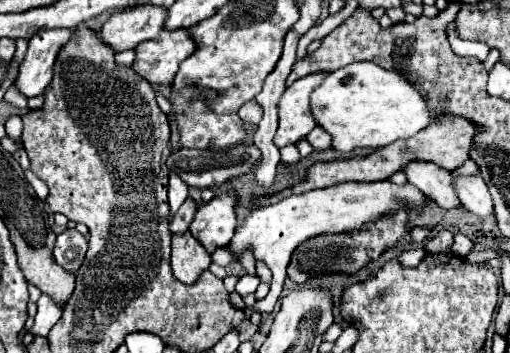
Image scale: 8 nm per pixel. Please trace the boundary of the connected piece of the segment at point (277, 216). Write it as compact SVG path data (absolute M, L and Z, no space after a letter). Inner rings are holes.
M374 181L374 183L340 183L328 189L316 189L302 195L292 195L286 199L280 199L274 205L262 207L252 211L242 227L236 229L236 235L230 241L230 251L234 261L240 261L244 251L250 251L254 255L254 261L262 261L272 271L272 289L270 293L256 303L256 311L260 313L272 313L276 301L282 295L282 283L286 279L286 267L290 263L290 255L298 243L304 243L306 239L320 235L320 233L342 233L362 227L368 221L380 219L384 213L390 213L398 207L410 209L410 213L422 213L422 207L426 205L426 197L422 191L418 191L412 183L396 185L392 181Z

